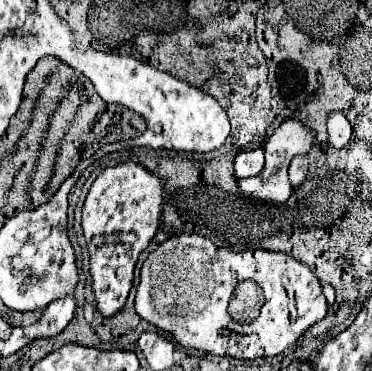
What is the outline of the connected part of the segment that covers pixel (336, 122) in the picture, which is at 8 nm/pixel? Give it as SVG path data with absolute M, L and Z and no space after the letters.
M333 112L327 118L327 132L329 132L329 142L335 148L343 148L351 140L353 130L351 130L351 124L347 122L347 118L341 112Z

